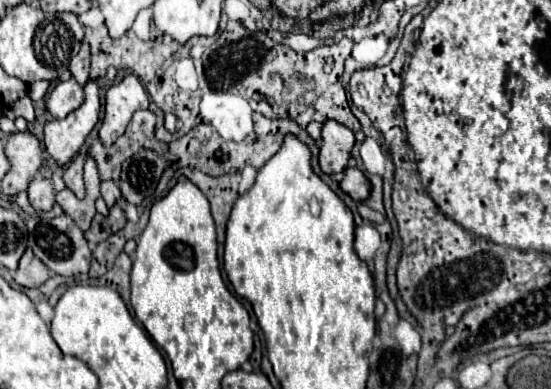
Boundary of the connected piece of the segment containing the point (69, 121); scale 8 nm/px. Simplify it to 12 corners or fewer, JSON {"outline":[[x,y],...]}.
{"outline":[[96,80],[86,100],[62,120],[44,124],[46,152],[68,164],[98,120]]}

